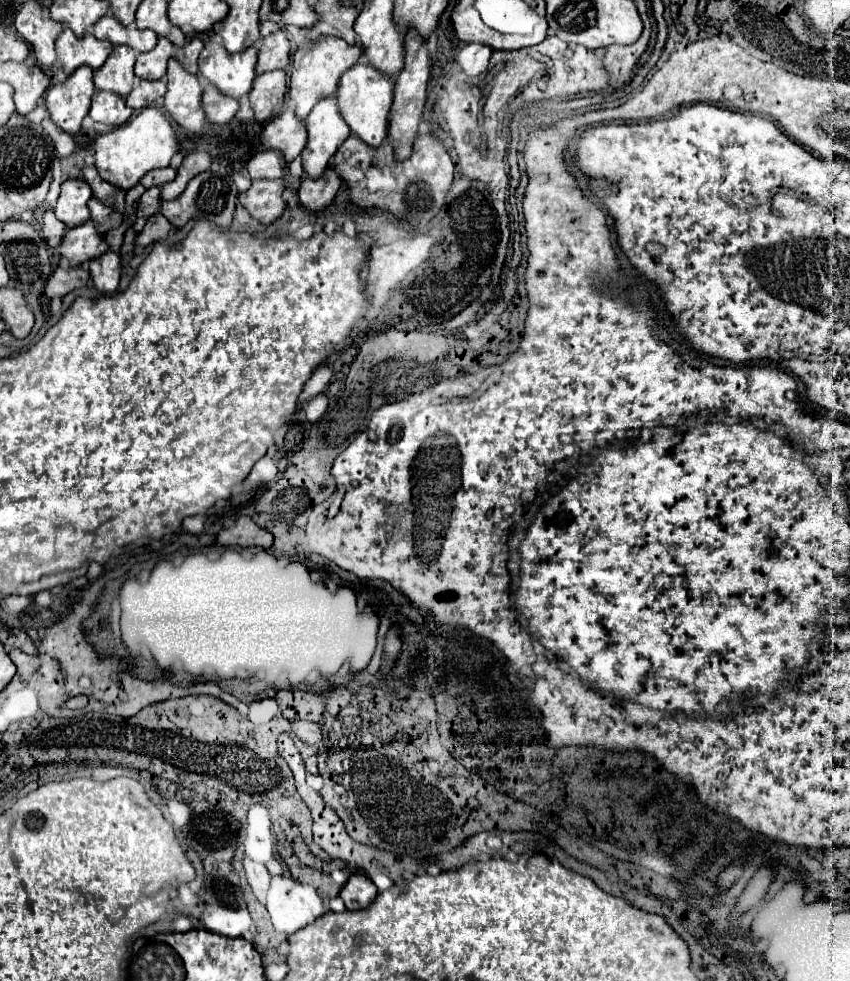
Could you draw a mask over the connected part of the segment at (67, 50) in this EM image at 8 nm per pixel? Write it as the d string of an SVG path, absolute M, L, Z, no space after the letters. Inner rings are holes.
M65 27L57 37L57 57L67 75L71 75L81 65L89 65L93 69L101 67L111 51L113 45L109 41L99 41L91 33L77 37Z

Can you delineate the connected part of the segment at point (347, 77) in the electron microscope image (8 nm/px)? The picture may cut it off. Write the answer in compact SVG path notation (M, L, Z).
M365 57L359 59L339 81L337 103L341 105L341 115L351 131L361 137L371 147L379 147L387 139L387 117L393 103L393 85L395 79L377 71Z

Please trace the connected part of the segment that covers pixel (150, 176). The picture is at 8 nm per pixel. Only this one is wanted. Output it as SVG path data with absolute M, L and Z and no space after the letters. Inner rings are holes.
M171 167L155 169L155 171L147 173L147 175L141 179L141 185L145 185L147 189L149 189L149 187L153 187L153 185L165 185L165 183L173 181L173 179L175 179L175 175L177 175L177 171L175 171L175 169L171 169Z

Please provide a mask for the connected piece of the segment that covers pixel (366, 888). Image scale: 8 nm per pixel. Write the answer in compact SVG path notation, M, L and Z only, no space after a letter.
M357 873L357 875L349 877L349 881L341 889L339 897L343 899L343 903L349 911L365 909L377 897L377 887L373 885L373 881L369 877Z

